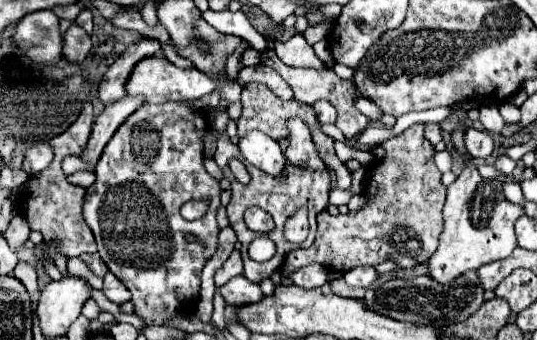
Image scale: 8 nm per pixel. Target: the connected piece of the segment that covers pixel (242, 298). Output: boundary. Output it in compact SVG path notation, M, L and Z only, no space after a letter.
M243 275L229 279L229 283L225 283L225 287L217 287L217 291L229 305L247 305L247 303L255 303L263 297L259 285L249 283L249 279L245 279Z

